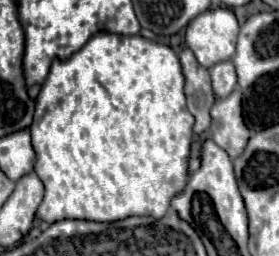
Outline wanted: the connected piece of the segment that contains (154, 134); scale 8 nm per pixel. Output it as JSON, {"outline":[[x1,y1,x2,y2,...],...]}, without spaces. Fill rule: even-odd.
{"outline":[[96,34,92,36,84,48,80,48,76,54,72,54,66,62,54,60,50,74,36,98,36,112,34,112,34,122,30,126,32,132,32,148,36,152,36,162,34,162,34,172,42,180,46,192,44,200,38,206,38,216,40,220,54,224,60,220,90,220,90,222,118,222,126,220,130,216,152,216,152,218,162,218,174,194,182,194,186,190,188,182,188,160,190,160,190,144,192,144,192,126,194,126,194,116,186,108,186,96,184,96,184,74,182,66,178,62,178,56,164,44,146,40,142,36,118,36,118,34]]}

